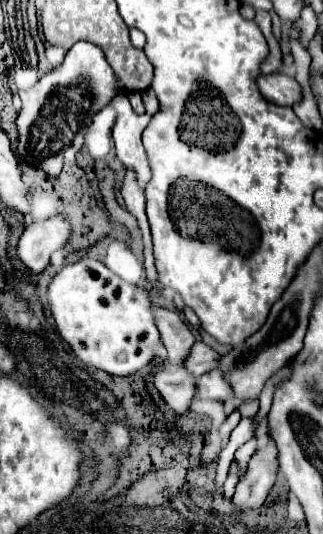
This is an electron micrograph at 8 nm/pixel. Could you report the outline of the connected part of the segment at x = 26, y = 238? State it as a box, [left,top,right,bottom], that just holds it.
[17,216,69,273]

